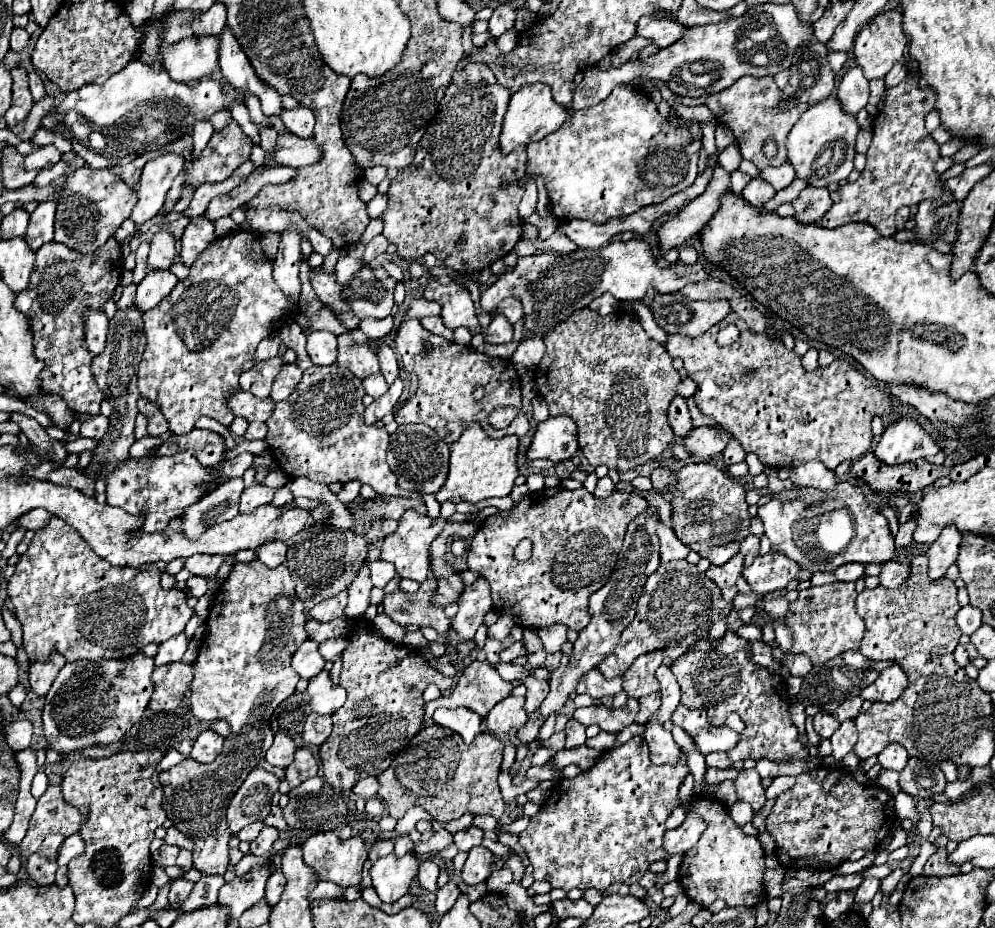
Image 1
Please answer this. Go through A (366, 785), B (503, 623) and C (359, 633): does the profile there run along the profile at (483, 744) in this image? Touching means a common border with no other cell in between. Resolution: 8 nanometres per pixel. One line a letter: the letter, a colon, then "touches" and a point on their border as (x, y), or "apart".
A: touches (379, 786)
B: apart
C: touches (398, 753)

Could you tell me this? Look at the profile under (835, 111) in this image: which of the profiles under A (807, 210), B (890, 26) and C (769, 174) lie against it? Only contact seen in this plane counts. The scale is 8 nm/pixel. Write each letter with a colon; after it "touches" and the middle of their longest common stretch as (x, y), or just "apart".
A: touches (816, 187)
B: apart
C: touches (791, 168)

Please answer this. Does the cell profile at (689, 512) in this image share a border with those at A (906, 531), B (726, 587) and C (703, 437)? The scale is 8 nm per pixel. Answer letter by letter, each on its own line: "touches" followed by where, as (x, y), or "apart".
A: apart
B: touches (725, 561)
C: touches (704, 460)

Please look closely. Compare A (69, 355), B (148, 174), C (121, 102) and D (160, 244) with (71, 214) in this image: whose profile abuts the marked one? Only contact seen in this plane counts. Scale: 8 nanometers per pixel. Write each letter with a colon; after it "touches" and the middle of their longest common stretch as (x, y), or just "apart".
A: touches (79, 251)
B: touches (135, 203)
C: touches (99, 168)
D: apart

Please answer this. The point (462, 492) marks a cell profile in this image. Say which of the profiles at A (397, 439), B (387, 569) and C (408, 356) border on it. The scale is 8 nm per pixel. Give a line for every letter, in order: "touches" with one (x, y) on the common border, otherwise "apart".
A: touches (448, 471)
B: apart
C: touches (484, 431)

